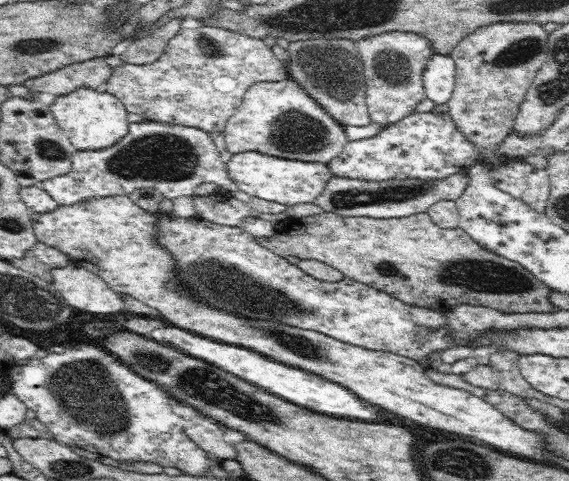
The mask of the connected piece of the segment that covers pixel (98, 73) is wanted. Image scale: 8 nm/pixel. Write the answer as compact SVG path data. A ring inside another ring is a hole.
M94 58L82 63L71 64L40 77L29 78L23 86L40 93L52 93L56 96L72 93L78 87L96 89L100 83L106 83L113 68L104 58Z

